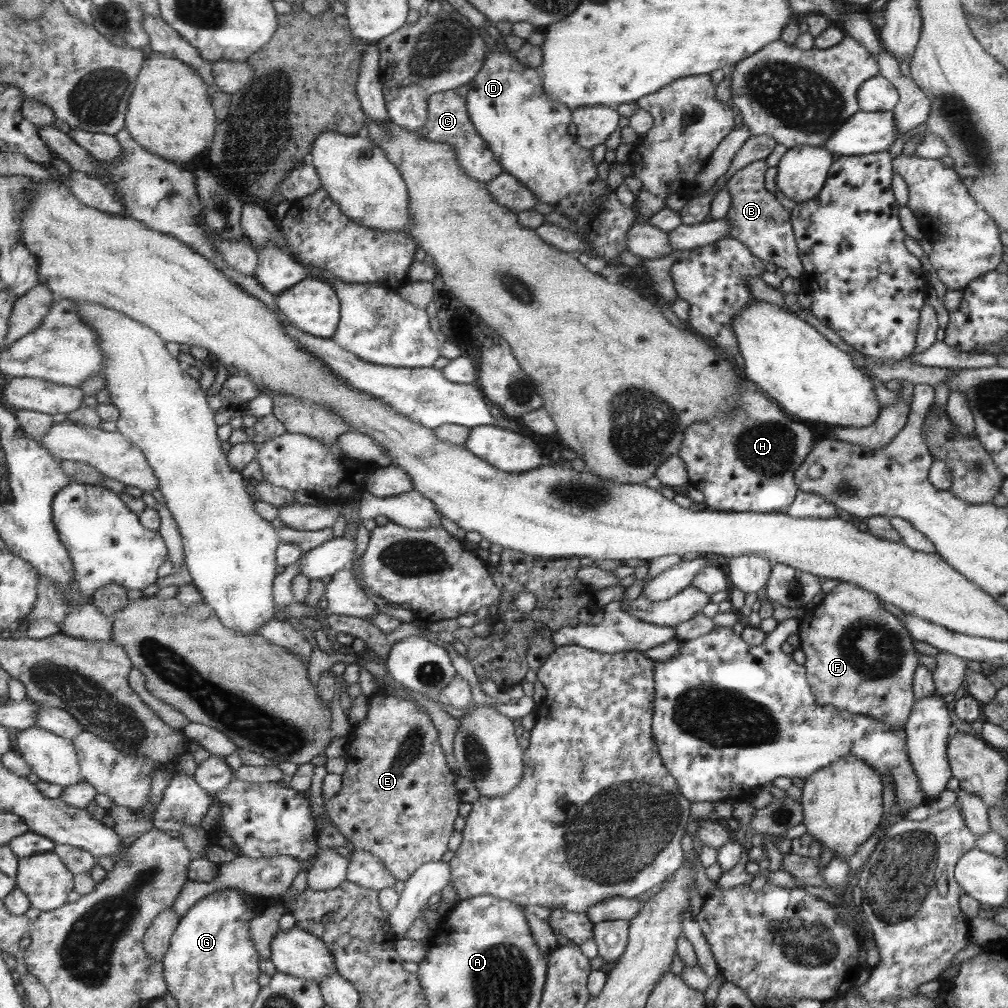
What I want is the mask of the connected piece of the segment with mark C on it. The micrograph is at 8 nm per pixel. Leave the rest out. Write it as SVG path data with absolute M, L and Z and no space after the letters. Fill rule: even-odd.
M444 90L433 93L427 100L427 120L423 128L417 133L429 142L445 142L456 150L457 160L460 160L461 171L469 178L479 183L487 183L504 173L500 162L488 150L488 143L476 131L471 119L468 117L465 96L457 95L455 90Z

